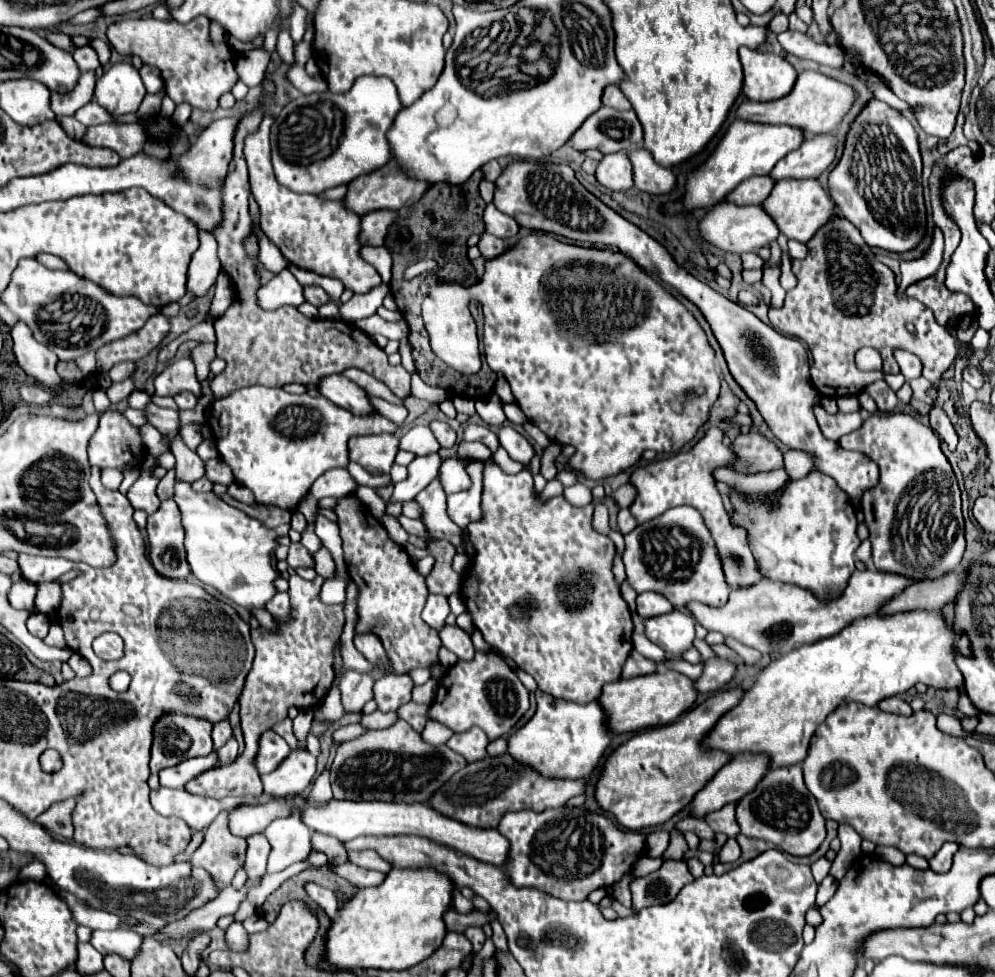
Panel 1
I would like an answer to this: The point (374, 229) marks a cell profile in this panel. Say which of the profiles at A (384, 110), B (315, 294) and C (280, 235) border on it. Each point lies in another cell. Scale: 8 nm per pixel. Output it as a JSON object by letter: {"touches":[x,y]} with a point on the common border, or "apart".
{"A":"apart","B":"apart","C":{"touches":[358,232]}}

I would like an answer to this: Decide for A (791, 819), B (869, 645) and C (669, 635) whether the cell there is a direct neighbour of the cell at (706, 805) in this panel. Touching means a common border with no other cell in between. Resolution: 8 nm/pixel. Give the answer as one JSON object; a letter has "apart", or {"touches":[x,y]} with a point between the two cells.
{"A":{"touches":[753,787]},"B":{"touches":[755,754]},"C":"apart"}

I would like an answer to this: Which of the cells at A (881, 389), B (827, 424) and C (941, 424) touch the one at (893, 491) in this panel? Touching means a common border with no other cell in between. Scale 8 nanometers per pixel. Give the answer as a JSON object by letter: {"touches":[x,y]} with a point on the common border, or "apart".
{"A":{"touches":[887,413]},"B":{"touches":[850,432]},"C":{"touches":[935,432]}}

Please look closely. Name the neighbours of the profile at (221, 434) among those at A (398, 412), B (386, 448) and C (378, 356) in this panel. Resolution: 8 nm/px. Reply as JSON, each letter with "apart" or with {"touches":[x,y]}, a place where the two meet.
{"A":{"touches":[388,418]},"B":{"touches":[366,434]},"C":{"touches":[249,386]}}

